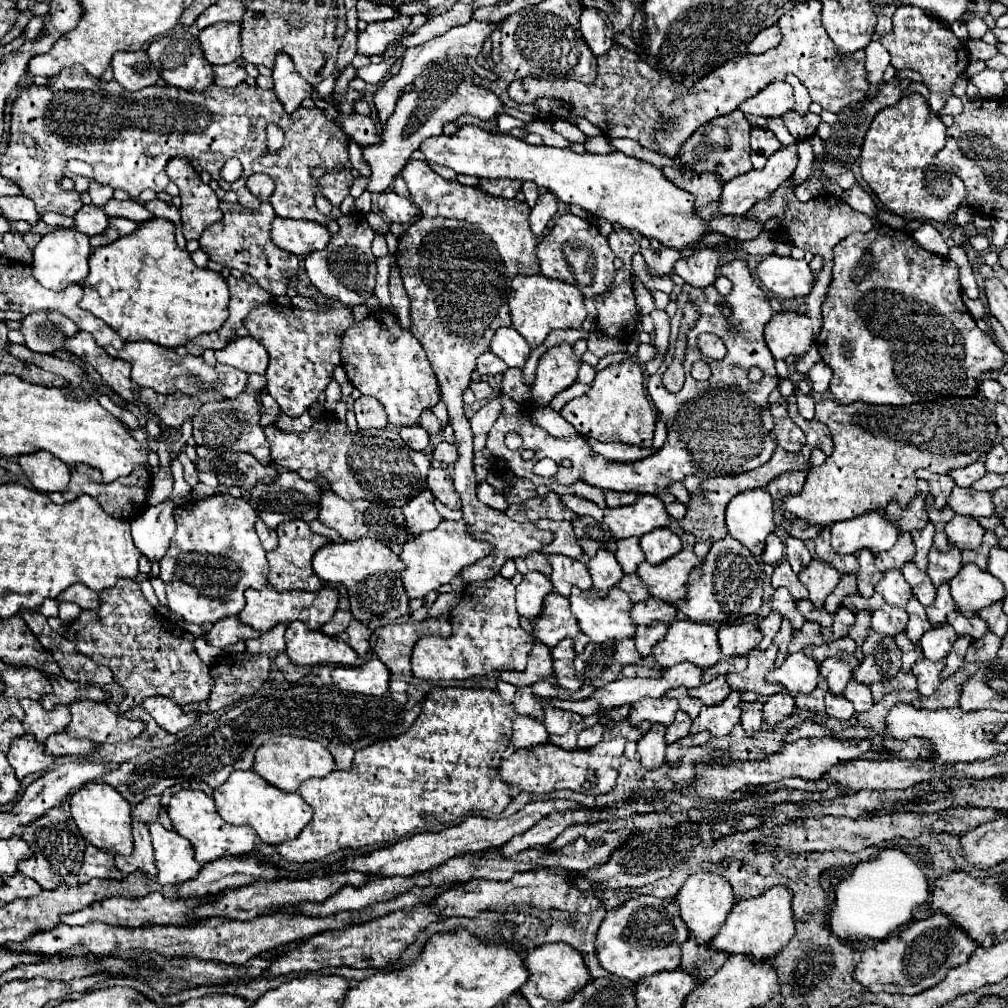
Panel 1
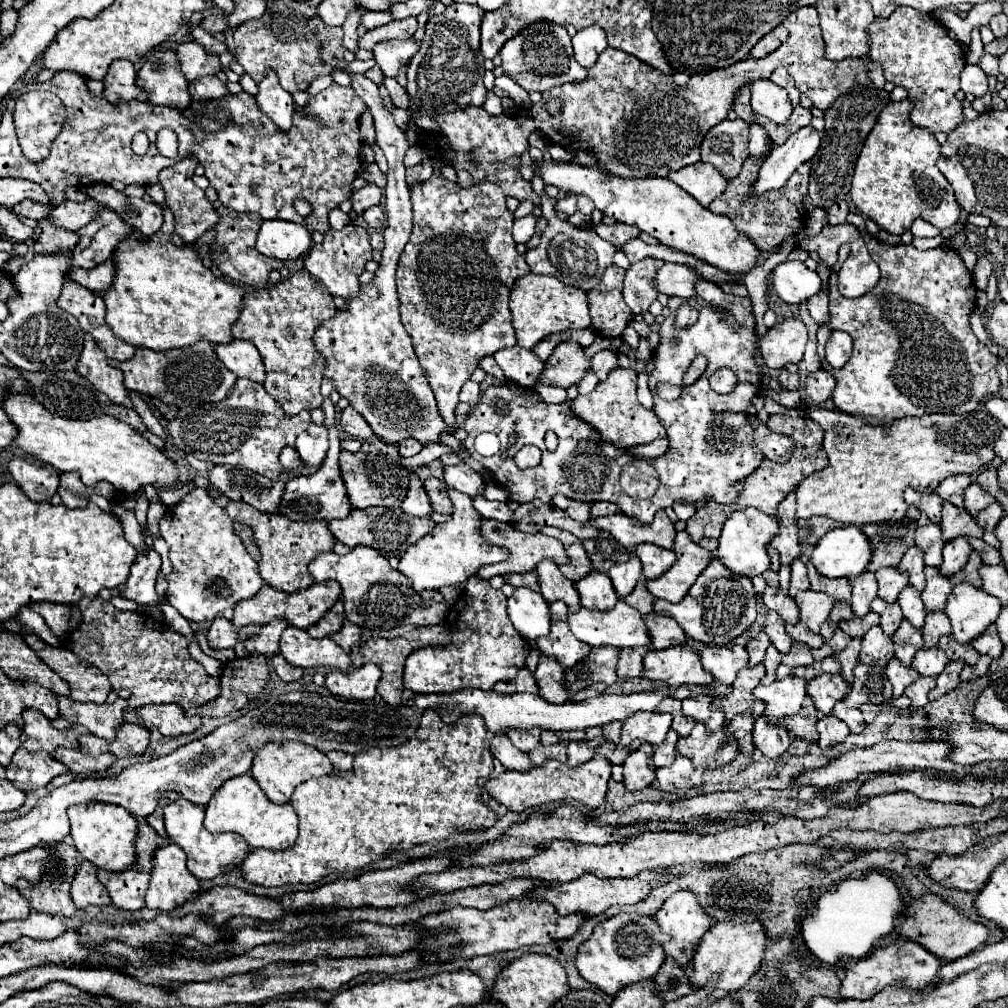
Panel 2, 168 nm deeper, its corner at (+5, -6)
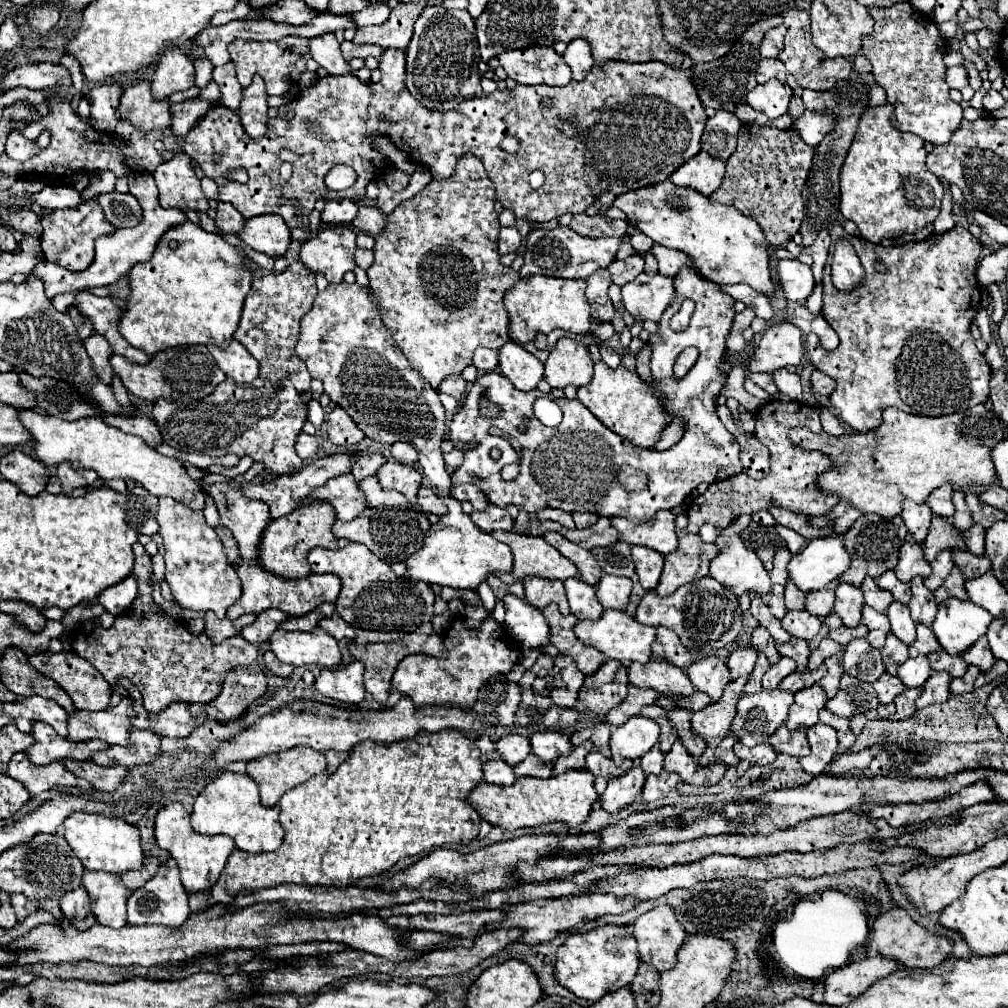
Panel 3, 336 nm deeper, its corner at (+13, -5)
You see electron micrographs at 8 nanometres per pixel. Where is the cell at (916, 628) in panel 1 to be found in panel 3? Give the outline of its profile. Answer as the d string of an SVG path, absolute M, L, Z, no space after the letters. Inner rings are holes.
M889 634L885 646L881 648L881 656L883 656L885 672L889 672L891 676L897 676L897 668L909 658L909 646L897 642L897 638L893 638L893 634Z

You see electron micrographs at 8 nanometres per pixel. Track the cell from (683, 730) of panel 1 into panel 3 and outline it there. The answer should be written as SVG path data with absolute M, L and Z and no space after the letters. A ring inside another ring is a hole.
M653 746L651 752L647 752L641 760L639 760L641 768L645 770L645 774L659 774L663 770L663 754L659 750L659 746Z

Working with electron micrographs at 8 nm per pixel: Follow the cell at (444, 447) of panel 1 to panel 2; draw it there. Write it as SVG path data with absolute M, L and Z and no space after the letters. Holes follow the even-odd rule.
M457 463L457 465L447 465L443 467L443 479L449 487L465 493L465 495L483 495L485 491L485 481L479 473L475 473L469 465Z

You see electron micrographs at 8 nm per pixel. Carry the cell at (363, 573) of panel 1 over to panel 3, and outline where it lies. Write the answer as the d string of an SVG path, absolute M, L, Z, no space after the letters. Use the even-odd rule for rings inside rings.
M349 544L341 550L313 548L309 552L309 564L311 564L312 573L333 573L341 578L343 588L341 588L341 594L339 594L335 606L337 606L337 612L341 614L341 618L345 618L345 622L349 622L357 630L357 638L359 638L361 644L369 644L369 632L373 632L373 630L375 632L413 632L415 628L419 628L421 624L431 622L431 618L433 618L435 594L433 594L431 586L421 582L421 580L411 580L411 578L397 576L387 562L377 558L363 544Z

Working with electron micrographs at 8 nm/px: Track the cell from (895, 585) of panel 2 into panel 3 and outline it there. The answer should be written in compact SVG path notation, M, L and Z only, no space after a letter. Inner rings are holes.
M865 578L865 582L861 584L861 590L865 594L865 604L875 608L881 614L885 614L889 604L893 602L893 598L889 598L889 594L885 594L885 590L877 590L877 584L873 578Z

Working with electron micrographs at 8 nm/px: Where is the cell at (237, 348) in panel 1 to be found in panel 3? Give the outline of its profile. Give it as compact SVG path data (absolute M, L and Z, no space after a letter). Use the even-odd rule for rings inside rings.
M231 340L231 344L225 350L217 346L207 346L207 348L215 358L217 366L237 384L251 384L259 376L257 360L237 340Z

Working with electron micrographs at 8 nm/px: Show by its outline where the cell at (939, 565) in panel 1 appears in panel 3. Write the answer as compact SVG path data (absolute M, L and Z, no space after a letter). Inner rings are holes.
M913 578L911 580L911 600L909 600L909 610L911 610L911 618L913 622L931 626L937 614L937 602L931 590L925 588L923 578Z

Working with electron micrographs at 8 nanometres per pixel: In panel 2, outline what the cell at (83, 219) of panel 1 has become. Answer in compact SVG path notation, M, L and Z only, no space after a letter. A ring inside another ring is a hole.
M41 219L41 237L35 243L35 253L49 253L49 251L59 251L61 247L75 249L79 241L79 233L71 229L63 229L53 225L49 219Z

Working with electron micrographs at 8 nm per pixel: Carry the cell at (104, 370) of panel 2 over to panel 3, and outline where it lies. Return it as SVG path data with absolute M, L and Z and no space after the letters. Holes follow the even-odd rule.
M93 334L93 336L87 338L83 344L85 344L85 348L87 348L89 358L91 358L93 364L95 364L95 370L97 370L99 378L101 378L105 384L111 384L113 368L111 368L111 364L109 364L109 358L111 358L113 350L111 350L111 346L107 344L105 336Z

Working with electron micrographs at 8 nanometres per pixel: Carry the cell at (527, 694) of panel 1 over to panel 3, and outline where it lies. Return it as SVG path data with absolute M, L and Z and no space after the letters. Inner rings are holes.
M507 734L507 736L503 736L501 740L495 742L495 748L499 750L499 754L503 754L501 758L509 766L519 764L521 760L525 760L531 754L529 740L525 736L521 736L521 734Z

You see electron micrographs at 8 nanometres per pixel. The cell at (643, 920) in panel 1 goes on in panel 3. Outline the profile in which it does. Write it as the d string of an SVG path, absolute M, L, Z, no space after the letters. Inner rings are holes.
M603 926L585 934L569 936L557 950L555 980L577 998L597 1002L603 994L627 986L639 968L637 944L629 934L631 926Z

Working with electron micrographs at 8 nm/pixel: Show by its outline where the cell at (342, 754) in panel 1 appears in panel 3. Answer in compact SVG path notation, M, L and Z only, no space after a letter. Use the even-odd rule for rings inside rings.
M327 750L323 754L327 756L327 772L335 772L339 764L349 758L349 752L337 752L337 750Z

